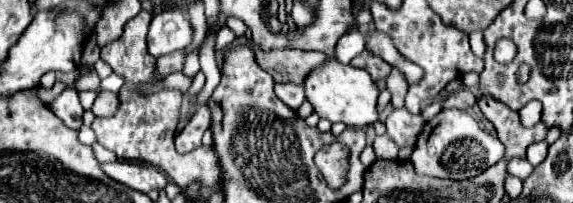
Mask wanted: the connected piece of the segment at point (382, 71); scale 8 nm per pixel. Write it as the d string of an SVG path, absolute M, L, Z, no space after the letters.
M364 50L362 54L358 54L350 64L356 66L356 68L364 68L366 72L370 72L374 80L380 80L380 78L388 76L388 64L382 62L378 56L374 56L370 50Z

